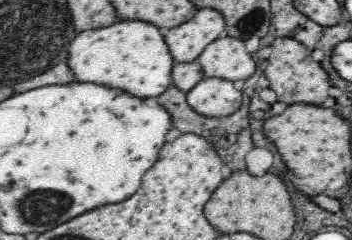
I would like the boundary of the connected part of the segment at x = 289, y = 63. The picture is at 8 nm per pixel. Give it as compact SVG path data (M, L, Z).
M289 37L273 40L270 57L263 63L264 85L277 93L277 101L293 105L293 103L309 103L321 105L327 99L329 77L323 67L311 59L311 51L305 45Z

